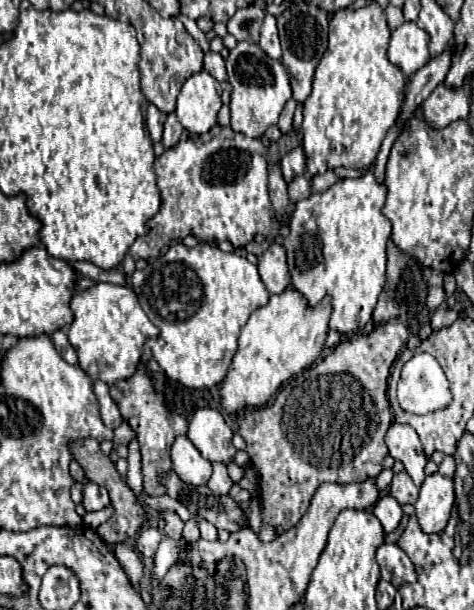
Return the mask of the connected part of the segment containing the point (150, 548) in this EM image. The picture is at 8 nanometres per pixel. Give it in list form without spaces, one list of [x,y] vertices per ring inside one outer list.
[[[144,527],[136,539],[136,549],[144,555],[144,557],[152,557],[158,543],[162,541],[162,535],[158,533],[158,529],[154,527]]]

